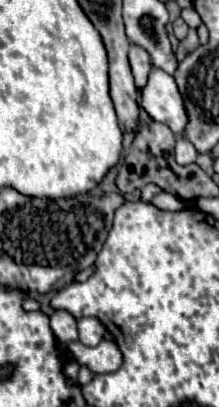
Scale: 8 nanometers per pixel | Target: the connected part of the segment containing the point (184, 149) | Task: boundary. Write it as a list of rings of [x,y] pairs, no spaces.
[[[178,137],[176,141],[176,161],[180,165],[188,165],[188,163],[194,163],[198,157],[198,151],[194,149],[194,145],[190,141],[186,141],[184,137]]]

